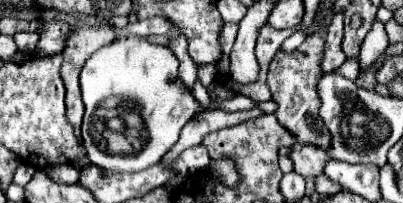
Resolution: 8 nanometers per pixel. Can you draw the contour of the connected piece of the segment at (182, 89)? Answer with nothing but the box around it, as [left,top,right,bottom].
[80,36,278,172]

